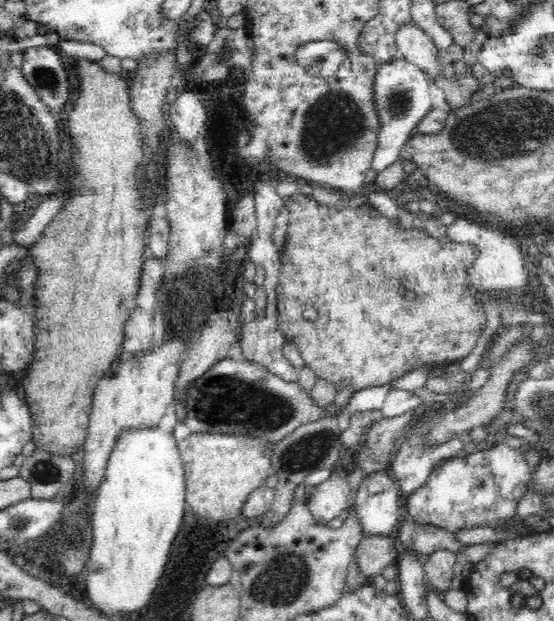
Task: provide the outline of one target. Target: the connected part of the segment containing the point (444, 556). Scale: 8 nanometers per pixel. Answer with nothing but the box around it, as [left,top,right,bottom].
[424,550,462,591]

